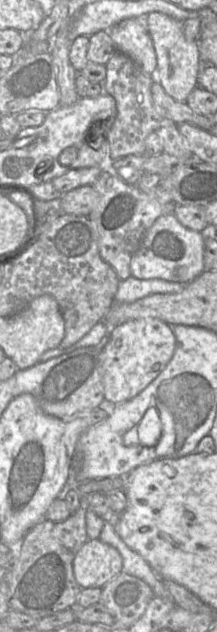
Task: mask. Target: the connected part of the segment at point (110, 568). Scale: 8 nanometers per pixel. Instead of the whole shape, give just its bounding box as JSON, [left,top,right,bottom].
[73,539,122,589]

